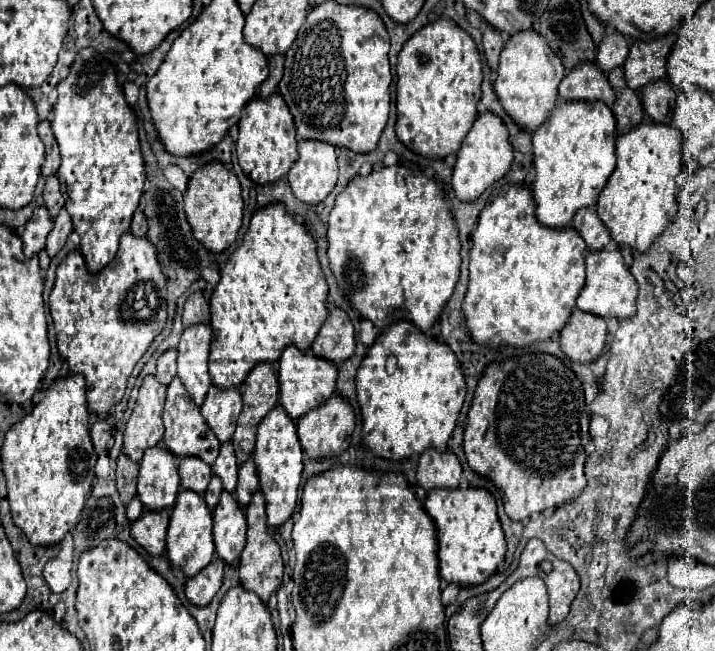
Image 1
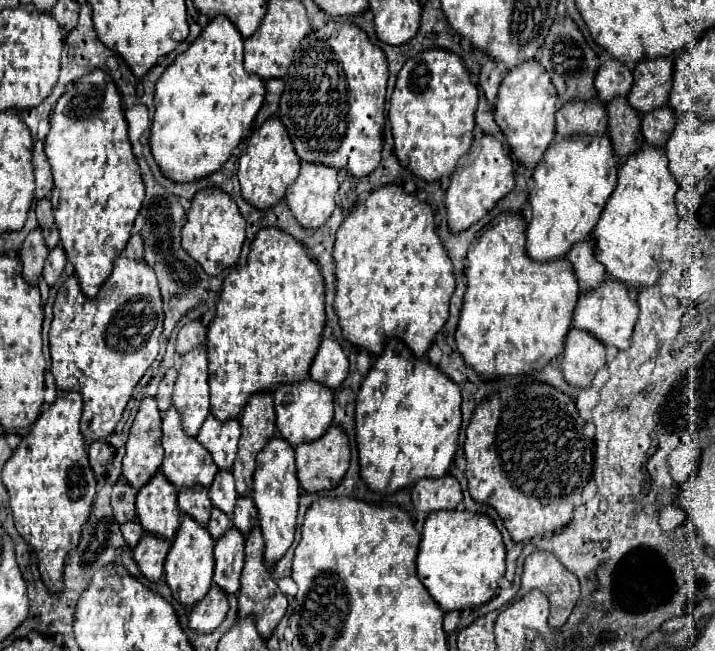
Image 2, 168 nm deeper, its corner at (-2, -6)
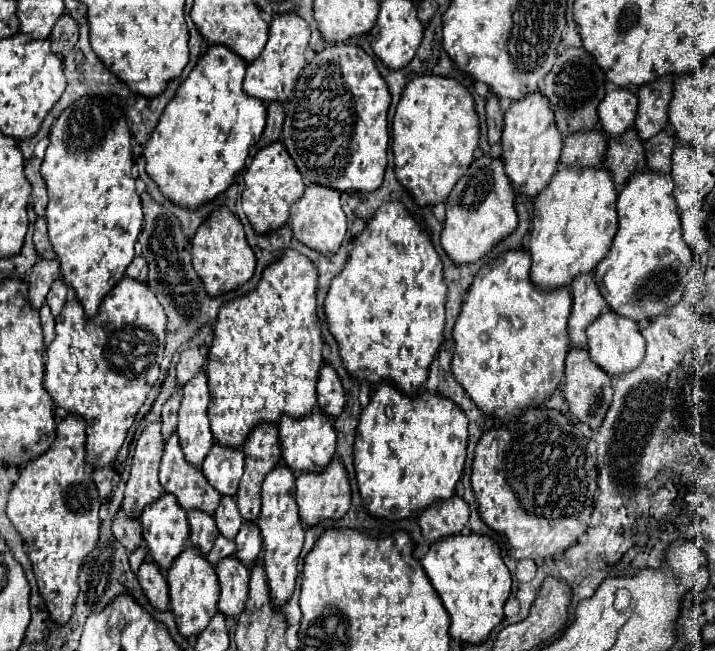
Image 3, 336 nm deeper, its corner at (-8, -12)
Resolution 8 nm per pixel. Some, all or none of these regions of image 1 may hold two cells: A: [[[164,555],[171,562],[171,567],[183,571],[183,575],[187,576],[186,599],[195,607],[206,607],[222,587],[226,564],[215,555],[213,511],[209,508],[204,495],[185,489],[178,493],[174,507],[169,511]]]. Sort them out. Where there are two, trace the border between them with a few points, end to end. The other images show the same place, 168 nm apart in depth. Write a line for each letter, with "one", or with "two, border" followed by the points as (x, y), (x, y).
A: two, border (215, 558), (196, 574), (187, 577)

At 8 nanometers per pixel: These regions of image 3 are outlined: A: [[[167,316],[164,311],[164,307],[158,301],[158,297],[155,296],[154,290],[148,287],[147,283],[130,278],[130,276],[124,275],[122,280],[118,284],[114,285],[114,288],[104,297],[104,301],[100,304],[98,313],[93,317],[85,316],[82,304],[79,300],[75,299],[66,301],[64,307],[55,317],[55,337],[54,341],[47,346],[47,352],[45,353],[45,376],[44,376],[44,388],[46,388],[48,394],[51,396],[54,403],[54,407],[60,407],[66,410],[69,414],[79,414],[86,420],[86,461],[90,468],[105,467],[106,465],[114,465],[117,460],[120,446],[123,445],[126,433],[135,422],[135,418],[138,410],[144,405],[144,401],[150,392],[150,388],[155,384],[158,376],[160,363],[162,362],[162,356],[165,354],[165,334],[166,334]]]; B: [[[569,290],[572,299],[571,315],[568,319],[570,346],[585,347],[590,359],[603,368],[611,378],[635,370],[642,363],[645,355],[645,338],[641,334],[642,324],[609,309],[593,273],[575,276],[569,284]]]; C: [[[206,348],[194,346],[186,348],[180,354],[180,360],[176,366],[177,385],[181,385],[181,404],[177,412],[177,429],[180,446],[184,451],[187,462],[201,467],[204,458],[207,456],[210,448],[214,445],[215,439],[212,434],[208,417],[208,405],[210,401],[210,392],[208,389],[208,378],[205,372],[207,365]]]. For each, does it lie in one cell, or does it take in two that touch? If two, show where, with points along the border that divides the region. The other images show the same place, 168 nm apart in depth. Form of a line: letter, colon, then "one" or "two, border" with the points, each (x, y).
A: one
B: two, border (609, 309), (604, 311), (585, 328), (586, 347)
C: two, border (204, 369), (199, 369), (181, 385)

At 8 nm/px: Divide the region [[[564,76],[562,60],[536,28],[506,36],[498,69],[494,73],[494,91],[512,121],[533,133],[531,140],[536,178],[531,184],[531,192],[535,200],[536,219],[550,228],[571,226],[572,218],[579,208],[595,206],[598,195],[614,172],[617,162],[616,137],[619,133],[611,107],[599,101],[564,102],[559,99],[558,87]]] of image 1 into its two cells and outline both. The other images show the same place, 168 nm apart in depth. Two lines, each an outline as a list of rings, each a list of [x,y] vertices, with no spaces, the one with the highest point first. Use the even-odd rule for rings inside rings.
[[[536,28],[506,36],[498,69],[494,73],[494,91],[515,124],[532,133],[546,121],[559,101],[558,87],[565,76],[564,64]]]
[[[557,101],[531,139],[536,169],[531,192],[535,200],[536,219],[540,224],[550,228],[571,226],[579,208],[596,205],[600,191],[615,170],[618,136],[614,113],[608,104]]]

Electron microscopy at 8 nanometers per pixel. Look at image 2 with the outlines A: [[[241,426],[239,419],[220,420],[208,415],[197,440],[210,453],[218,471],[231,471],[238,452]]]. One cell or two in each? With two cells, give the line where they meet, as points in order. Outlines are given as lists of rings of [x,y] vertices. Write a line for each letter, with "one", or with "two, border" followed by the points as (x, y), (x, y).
A: one

